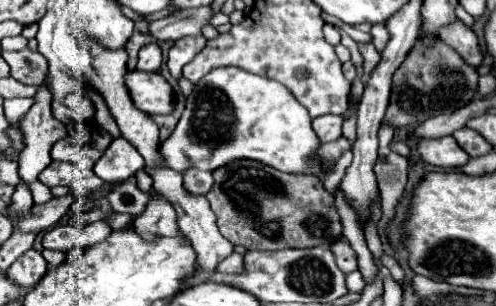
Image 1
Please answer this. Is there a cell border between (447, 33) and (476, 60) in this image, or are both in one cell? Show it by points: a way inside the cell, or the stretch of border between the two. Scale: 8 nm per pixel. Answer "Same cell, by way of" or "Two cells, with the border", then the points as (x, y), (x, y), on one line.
Same cell, by way of (462, 49)

